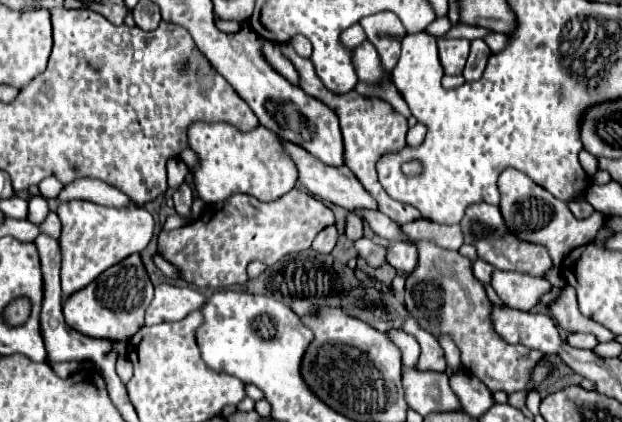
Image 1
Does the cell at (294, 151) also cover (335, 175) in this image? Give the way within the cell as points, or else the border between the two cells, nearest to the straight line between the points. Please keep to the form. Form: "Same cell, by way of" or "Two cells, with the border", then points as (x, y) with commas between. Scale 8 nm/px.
Same cell, by way of (319, 177)

